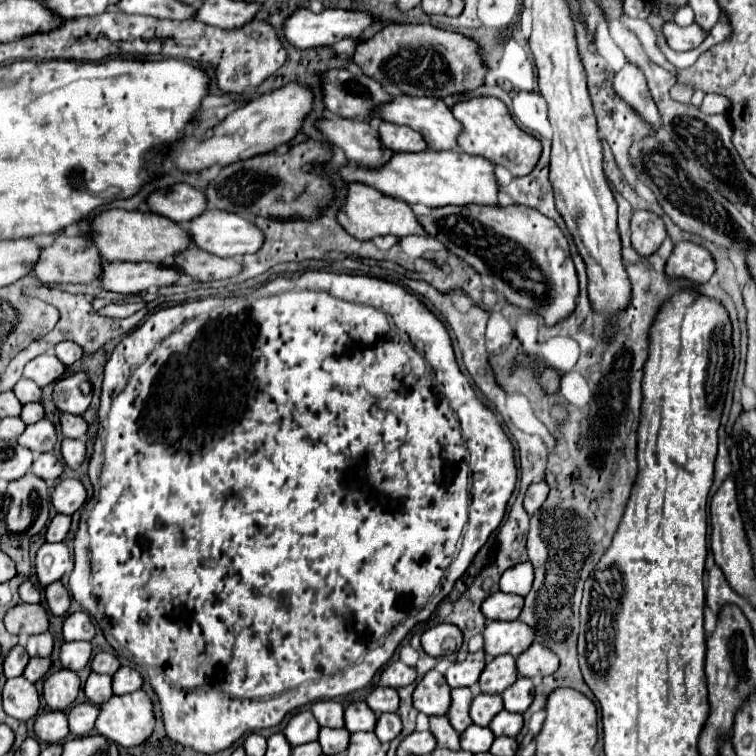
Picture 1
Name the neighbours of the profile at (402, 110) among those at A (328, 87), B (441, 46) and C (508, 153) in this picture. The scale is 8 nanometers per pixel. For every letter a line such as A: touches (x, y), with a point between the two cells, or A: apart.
A: touches (380, 103)
B: touches (416, 96)
C: touches (459, 122)

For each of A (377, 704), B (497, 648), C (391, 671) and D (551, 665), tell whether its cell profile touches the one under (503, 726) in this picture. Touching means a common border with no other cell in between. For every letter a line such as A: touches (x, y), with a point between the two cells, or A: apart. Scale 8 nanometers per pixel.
A: apart
B: apart
C: apart
D: apart

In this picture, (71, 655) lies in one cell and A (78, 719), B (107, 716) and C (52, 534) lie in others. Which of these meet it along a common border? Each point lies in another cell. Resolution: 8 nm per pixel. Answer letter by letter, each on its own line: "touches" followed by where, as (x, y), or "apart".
A: apart
B: apart
C: apart

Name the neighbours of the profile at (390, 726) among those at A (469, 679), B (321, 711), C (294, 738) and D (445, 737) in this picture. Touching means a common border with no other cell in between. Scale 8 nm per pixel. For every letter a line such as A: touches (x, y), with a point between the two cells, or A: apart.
A: apart
B: apart
C: apart
D: apart

